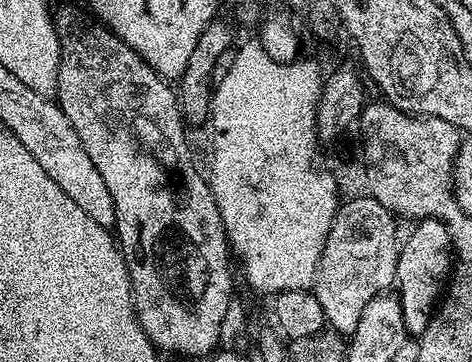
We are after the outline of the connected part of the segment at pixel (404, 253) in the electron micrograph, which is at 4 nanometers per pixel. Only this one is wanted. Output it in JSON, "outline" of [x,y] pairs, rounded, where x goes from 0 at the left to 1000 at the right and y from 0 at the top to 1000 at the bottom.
{"outline":[[[898,605],[879,619],[877,641],[850,663],[837,765],[862,928],[892,931],[939,823],[941,796],[958,757],[958,685],[949,633],[930,605]]]}

